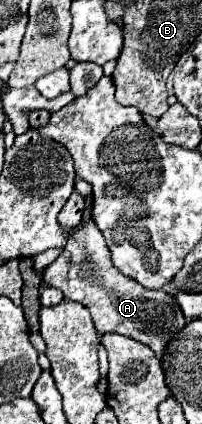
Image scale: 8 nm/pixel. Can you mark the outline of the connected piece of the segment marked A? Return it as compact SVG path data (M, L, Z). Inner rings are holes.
M85 210L83 224L67 236L63 254L45 270L43 282L59 288L65 300L81 302L89 308L91 318L99 334L115 332L137 342L147 344L157 356L163 354L169 338L185 326L185 316L175 298L165 290L149 290L137 284L133 278L123 276L113 264L103 234L91 218L91 210Z

